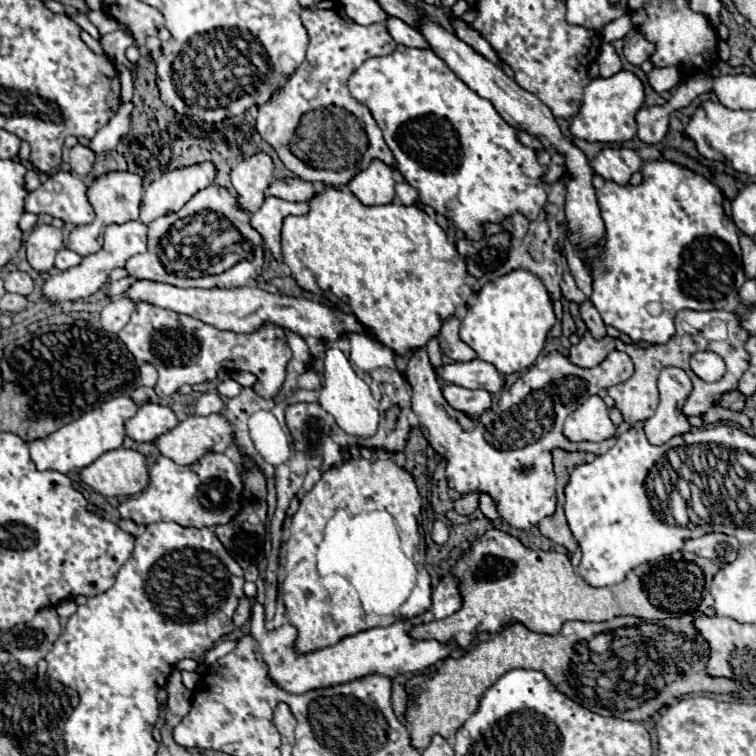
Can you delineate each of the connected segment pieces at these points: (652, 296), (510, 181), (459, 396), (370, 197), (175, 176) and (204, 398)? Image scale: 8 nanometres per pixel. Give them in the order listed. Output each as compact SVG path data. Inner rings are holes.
M645 162L643 164L643 182L639 186L619 186L611 180L607 180L603 184L603 188L595 190L597 194L597 202L599 202L599 210L601 210L601 218L605 222L605 244L603 246L591 246L587 250L583 250L581 254L585 261L592 265L593 291L590 296L591 302L597 308L602 320L606 325L613 326L625 334L631 336L633 342L649 342L649 344L665 344L671 336L673 336L673 320L675 314L681 308L693 308L693 310L733 310L739 304L739 288L745 282L745 272L743 272L743 264L741 264L741 248L739 248L739 234L737 234L737 226L735 222L725 214L723 210L723 196L721 190L709 182L707 178L703 178L701 174L675 164L675 162ZM649 302L659 302L661 304L661 314L659 316L651 316L647 312L647 304Z
M397 46L389 56L369 58L349 78L349 90L355 100L371 110L393 152L395 168L413 188L417 188L419 200L449 218L471 240L481 240L485 236L483 224L487 222L501 222L515 212L535 220L545 206L547 188L541 180L545 170L539 166L535 150L523 146L517 136L519 130L509 126L489 100L461 82L435 52Z
M445 384L441 386L443 398L457 410L479 418L485 410L491 408L491 394L487 390L467 390L463 386Z
M373 160L365 170L357 172L347 186L365 206L389 204L395 200L393 168L381 160Z
M209 160L165 172L159 180L147 186L139 220L143 224L149 224L159 216L177 212L191 196L197 194L197 190L213 184L215 176L217 168Z
M215 392L201 394L197 404L195 404L195 414L197 416L207 416L207 414L221 414L223 412L223 400Z

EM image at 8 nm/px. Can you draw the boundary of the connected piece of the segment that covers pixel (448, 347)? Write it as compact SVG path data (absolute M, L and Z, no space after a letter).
M455 316L445 318L439 332L439 344L443 354L453 358L455 362L469 362L477 356L465 342L459 340L459 320Z

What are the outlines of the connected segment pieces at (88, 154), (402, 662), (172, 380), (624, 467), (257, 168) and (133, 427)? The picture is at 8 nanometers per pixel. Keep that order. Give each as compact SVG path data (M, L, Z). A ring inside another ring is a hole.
M83 144L73 146L71 152L69 152L69 166L71 166L71 170L73 170L75 174L79 174L79 176L89 174L89 170L91 170L91 166L93 166L93 160L95 160L93 150L87 148L87 146L83 146Z
M447 574L439 580L439 584L433 590L433 608L429 612L425 612L417 618L411 618L411 620L395 622L387 628L371 628L371 630L359 632L355 636L347 636L329 648L321 648L321 650L309 652L309 654L297 654L293 650L297 630L291 624L283 624L281 628L275 628L275 630L263 628L263 606L261 604L253 606L251 636L259 642L263 660L269 666L269 676L273 678L273 682L291 694L305 694L309 690L353 682L353 680L359 680L369 674L381 674L381 676L393 678L397 674L425 672L427 668L437 664L437 660L445 660L449 656L449 652L455 648L455 640L449 640L447 644L439 646L437 640L413 640L409 636L409 630L421 622L447 618L453 612L457 612L461 608L461 604L463 604L463 598L459 592L459 580L457 580L457 576Z
M147 302L135 304L133 316L129 324L119 332L119 338L125 342L125 346L139 364L147 362L157 368L159 380L155 384L155 392L161 398L177 394L183 384L199 384L213 380L215 374L223 368L227 372L245 370L255 374L257 384L253 386L253 390L261 398L269 400L281 390L285 380L285 366L291 360L291 348L287 344L285 332L277 324L265 324L251 334L237 334L207 326L197 318L177 314Z
M629 428L625 434L621 434L617 438L617 444L607 454L595 456L593 462L589 462L589 464L585 462L571 472L569 484L565 486L565 496L567 496L565 516L567 516L569 528L575 536L575 540L579 542L581 552L583 552L581 564L575 570L589 586L603 588L603 586L619 584L621 580L625 580L629 570L633 570L649 560L657 560L661 556L669 556L669 554L681 551L683 542L687 538L691 538L691 528L669 526L668 523L659 520L659 516L653 512L651 502L645 492L645 478L647 478L649 470L669 448L675 448L675 446L683 446L681 436L671 438L663 446L653 446L653 444L649 444L649 440L645 438L645 432L641 428Z
M259 152L247 160L241 160L231 172L231 182L239 206L247 212L257 212L265 200L265 192L271 180L273 180L273 160L269 154Z
M147 402L139 406L137 414L125 422L125 432L137 442L153 442L157 436L177 426L177 418L171 408Z

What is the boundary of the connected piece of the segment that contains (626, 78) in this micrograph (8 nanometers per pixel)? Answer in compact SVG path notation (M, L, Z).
M621 70L609 78L595 78L585 88L583 104L579 114L571 120L571 134L587 142L625 142L637 134L635 114L643 106L645 88L643 82L629 70Z

